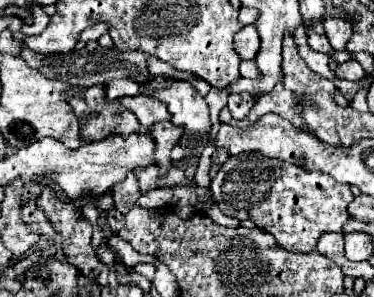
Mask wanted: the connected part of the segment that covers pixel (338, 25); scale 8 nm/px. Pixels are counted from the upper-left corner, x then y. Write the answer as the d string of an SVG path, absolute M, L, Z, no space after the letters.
M326 18L324 20L326 36L334 50L346 50L346 42L352 36L352 24L346 18Z

